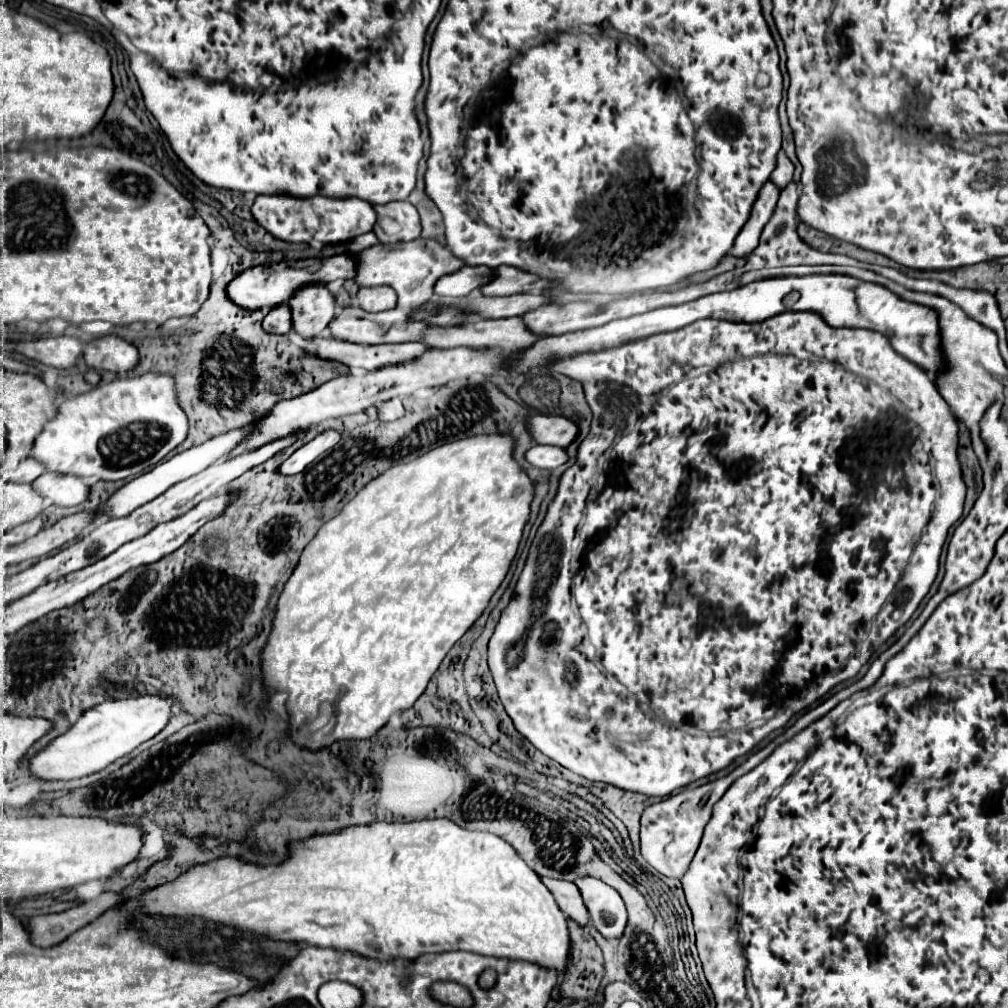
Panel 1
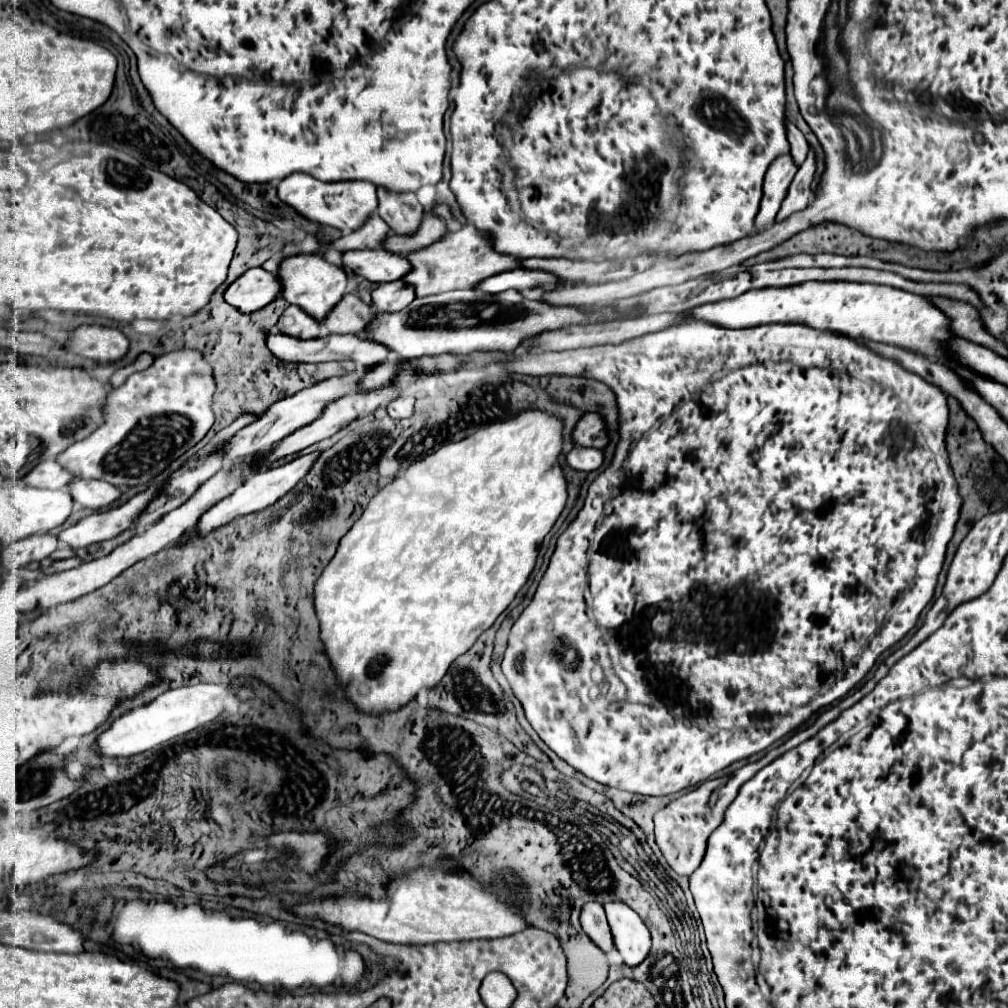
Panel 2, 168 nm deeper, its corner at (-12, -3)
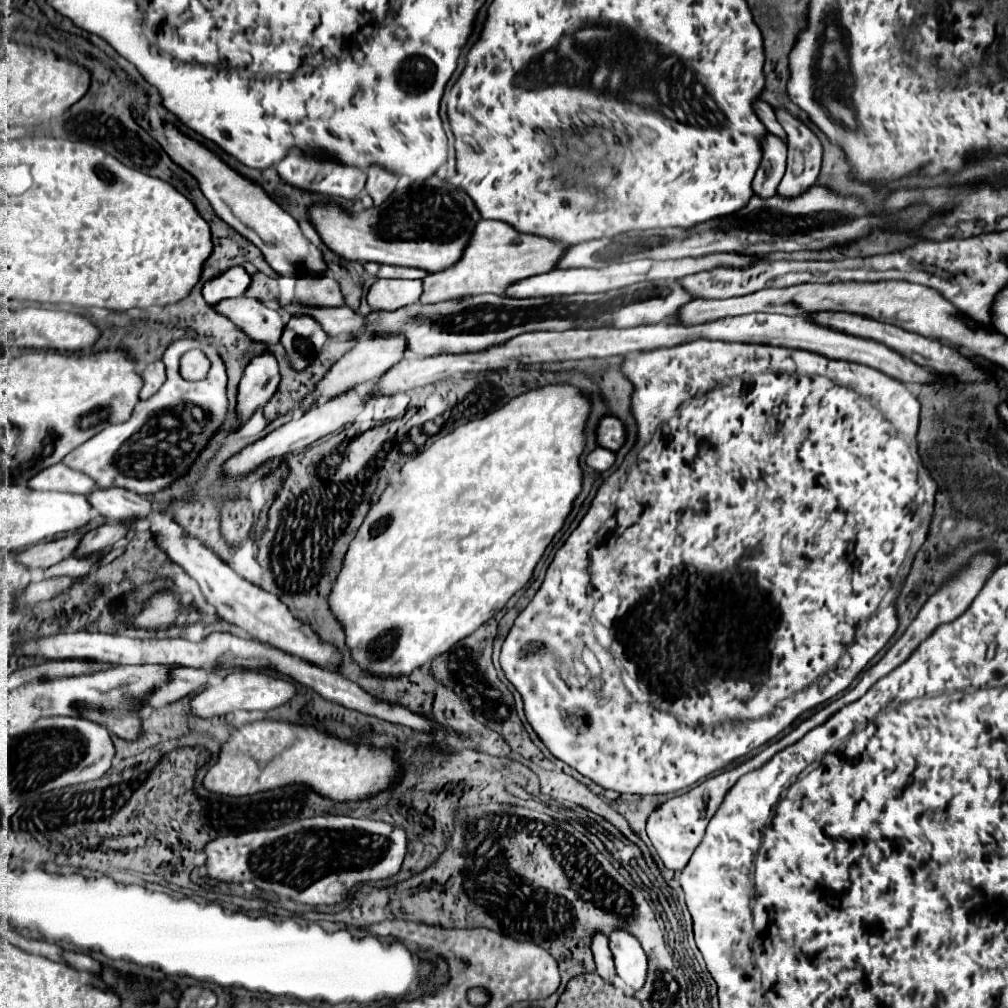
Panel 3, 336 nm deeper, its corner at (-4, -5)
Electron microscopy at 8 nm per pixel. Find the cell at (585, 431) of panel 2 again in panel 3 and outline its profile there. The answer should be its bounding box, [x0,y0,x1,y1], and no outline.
[597,416,627,452]

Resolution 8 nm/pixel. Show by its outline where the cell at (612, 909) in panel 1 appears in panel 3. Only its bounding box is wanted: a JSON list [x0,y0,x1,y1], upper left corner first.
[609,930,647,992]

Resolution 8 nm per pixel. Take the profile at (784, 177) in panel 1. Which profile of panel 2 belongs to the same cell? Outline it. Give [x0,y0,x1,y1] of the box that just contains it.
[787,122,809,166]

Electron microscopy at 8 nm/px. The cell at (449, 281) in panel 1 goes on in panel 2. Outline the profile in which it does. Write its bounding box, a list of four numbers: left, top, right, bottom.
[475,268,557,294]

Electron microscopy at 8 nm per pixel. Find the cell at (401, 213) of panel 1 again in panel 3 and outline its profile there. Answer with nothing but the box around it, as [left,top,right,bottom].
[365,164,399,206]

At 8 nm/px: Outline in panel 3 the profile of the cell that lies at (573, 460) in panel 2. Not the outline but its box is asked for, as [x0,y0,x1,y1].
[587,448,615,472]

